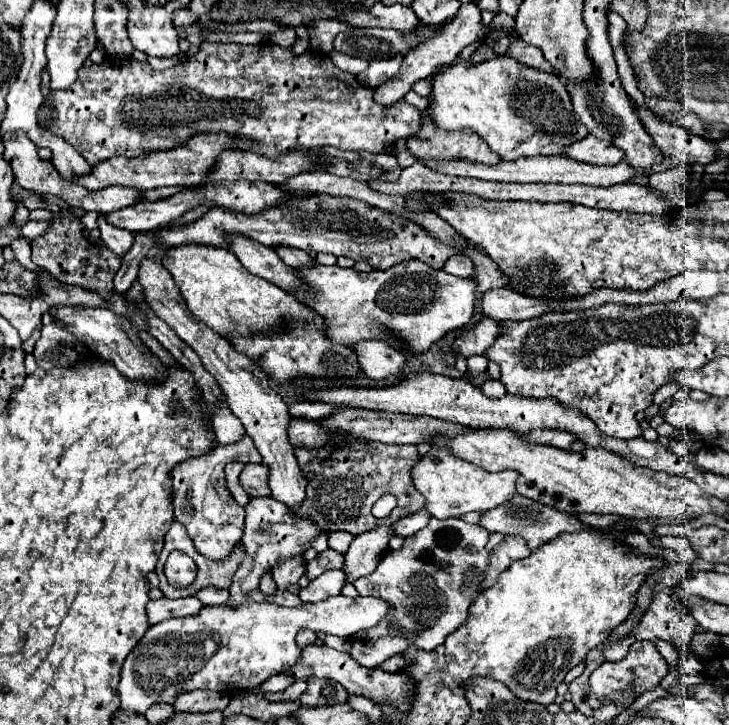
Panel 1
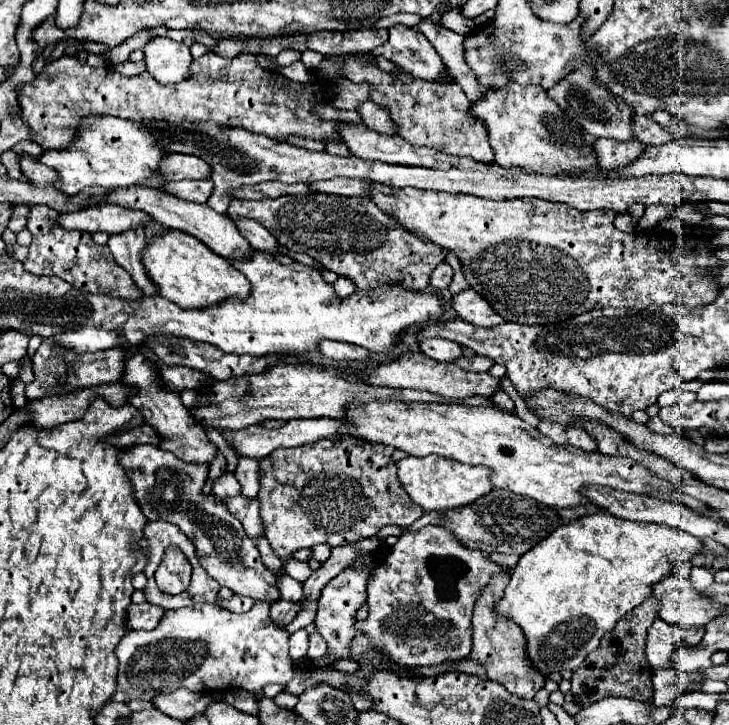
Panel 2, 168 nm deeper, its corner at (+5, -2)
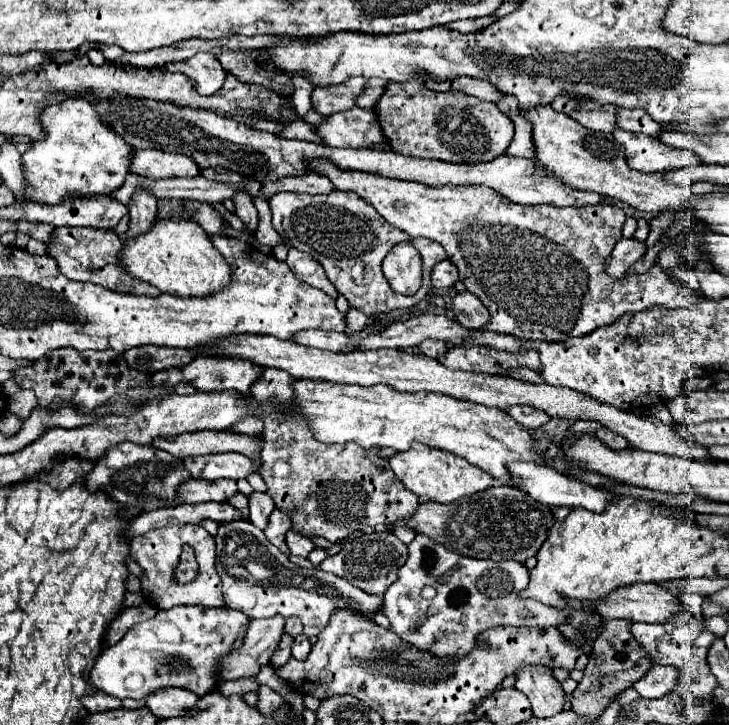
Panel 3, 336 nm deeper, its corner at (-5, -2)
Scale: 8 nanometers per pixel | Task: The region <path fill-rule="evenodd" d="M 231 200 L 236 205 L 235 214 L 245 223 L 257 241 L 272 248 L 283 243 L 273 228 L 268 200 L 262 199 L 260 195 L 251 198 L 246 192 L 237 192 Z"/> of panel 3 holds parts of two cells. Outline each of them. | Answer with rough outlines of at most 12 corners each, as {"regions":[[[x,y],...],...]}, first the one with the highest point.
{"regions":[[[246,192],[231,197],[235,214],[253,234],[259,211]],[[252,198],[259,211],[254,238],[262,245],[276,247],[283,240],[273,228],[268,200]]]}

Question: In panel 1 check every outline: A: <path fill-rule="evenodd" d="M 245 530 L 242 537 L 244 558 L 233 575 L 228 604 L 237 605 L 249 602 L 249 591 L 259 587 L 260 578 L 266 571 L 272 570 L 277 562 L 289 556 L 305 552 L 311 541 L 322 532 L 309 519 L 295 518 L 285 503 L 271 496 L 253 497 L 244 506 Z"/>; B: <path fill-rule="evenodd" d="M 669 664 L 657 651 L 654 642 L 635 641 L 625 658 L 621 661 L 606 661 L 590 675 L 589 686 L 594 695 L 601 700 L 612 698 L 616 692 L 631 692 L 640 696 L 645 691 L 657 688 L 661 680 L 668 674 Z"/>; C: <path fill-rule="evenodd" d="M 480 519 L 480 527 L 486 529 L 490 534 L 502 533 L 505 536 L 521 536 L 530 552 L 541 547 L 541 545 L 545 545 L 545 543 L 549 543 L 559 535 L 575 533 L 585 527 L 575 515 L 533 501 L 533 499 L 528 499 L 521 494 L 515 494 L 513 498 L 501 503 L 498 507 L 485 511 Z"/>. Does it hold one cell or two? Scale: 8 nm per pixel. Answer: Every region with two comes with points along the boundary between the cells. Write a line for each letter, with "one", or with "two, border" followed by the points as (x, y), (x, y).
A: one
B: one
C: one

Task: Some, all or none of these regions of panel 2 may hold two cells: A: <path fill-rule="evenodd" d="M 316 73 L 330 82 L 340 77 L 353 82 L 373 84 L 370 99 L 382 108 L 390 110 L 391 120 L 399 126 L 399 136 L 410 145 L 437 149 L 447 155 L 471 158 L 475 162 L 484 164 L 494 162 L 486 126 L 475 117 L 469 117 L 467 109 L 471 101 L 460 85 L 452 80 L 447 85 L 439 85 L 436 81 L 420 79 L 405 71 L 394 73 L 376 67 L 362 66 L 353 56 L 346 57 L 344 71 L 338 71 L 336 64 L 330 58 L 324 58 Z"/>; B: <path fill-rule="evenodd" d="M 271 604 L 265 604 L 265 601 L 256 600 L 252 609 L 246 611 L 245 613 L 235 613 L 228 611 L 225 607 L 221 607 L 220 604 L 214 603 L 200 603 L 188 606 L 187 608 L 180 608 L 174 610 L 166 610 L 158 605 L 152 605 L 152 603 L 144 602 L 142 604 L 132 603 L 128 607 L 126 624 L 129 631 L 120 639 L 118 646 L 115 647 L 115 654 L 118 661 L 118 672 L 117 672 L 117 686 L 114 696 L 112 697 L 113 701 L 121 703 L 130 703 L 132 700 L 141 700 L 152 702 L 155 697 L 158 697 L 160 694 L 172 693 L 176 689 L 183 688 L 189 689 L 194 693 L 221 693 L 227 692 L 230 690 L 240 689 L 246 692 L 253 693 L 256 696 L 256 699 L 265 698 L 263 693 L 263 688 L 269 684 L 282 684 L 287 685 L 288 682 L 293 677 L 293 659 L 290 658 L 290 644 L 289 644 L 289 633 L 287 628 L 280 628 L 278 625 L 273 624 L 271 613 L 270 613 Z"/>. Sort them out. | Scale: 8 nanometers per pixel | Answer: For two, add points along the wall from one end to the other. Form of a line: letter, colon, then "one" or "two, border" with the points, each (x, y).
A: one
B: two, border (167, 610), (154, 628), (129, 630)

